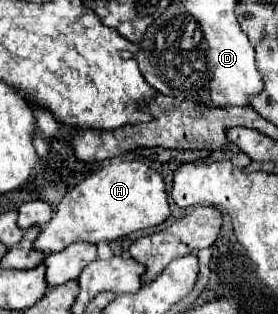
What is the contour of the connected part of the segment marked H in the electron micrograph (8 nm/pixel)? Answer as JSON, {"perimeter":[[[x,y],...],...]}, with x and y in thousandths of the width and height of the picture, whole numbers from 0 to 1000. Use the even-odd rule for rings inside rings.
{"perimeter":[[[406,510],[227,624],[183,707],[147,732],[119,783],[147,803],[212,803],[263,771],[349,777],[363,764],[421,764],[471,739],[586,713],[608,675],[594,580],[558,541],[500,510]]]}

